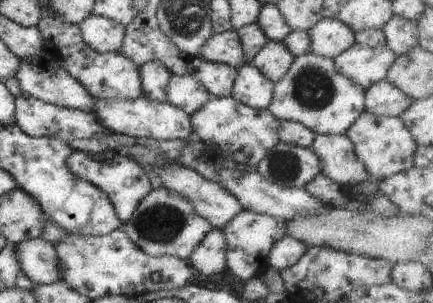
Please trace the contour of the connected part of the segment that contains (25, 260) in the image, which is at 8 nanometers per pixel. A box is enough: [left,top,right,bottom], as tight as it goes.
[16,239,60,285]

